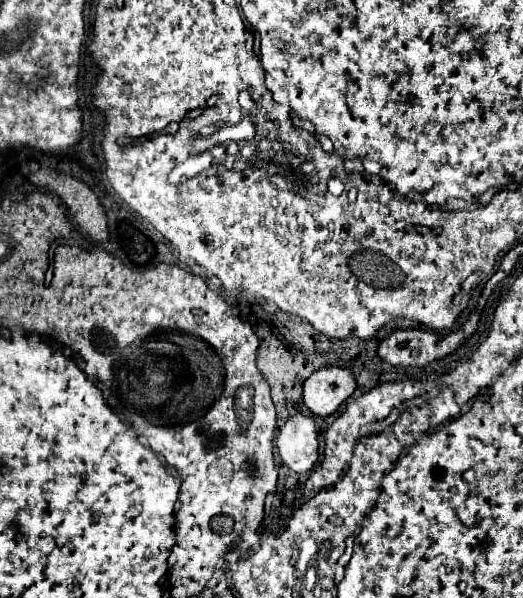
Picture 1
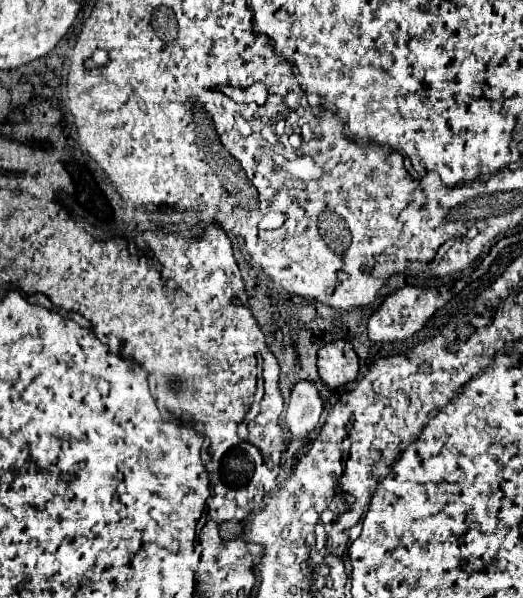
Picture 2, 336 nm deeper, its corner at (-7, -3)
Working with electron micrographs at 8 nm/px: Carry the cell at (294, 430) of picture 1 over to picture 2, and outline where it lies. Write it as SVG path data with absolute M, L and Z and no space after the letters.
M299 381L291 389L289 405L285 411L285 427L295 439L309 439L317 429L323 413L323 401L309 381Z

